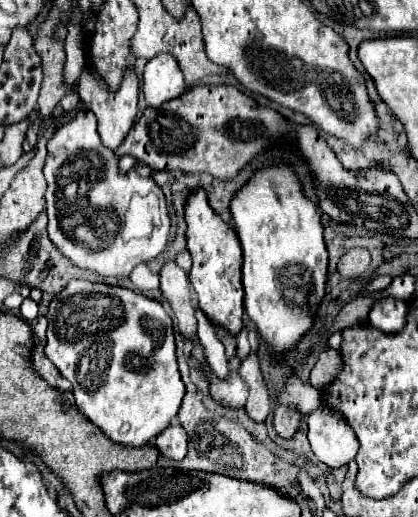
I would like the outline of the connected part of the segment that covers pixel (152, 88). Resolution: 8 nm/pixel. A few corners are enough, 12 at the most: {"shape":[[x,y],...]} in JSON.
{"shape":[[172,56],[144,68],[144,100],[150,108],[178,98],[186,86]]}

